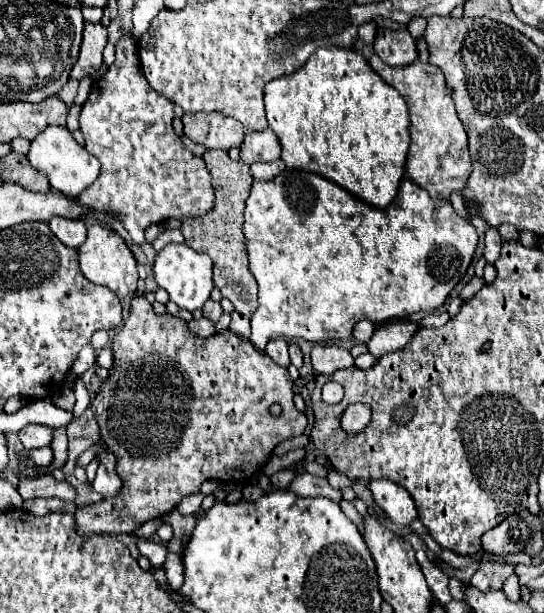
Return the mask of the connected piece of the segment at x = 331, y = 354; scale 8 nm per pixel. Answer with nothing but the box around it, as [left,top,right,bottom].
[311,346,355,374]

